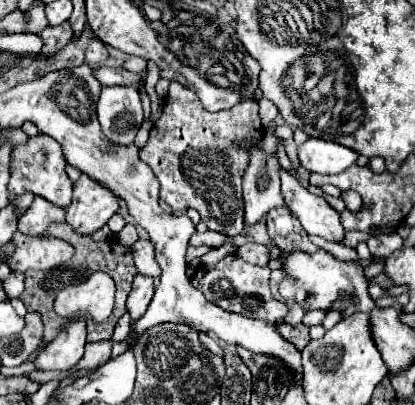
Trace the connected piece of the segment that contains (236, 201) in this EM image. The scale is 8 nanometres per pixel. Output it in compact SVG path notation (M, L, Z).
M171 82L163 114L153 126L147 146L139 150L139 158L149 164L157 176L163 202L175 210L195 208L209 230L237 236L245 226L241 182L249 166L249 152L241 148L241 142L259 142L261 138L263 126L255 100L243 100L231 110L207 112L193 90L187 90L179 82Z

